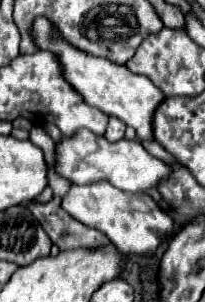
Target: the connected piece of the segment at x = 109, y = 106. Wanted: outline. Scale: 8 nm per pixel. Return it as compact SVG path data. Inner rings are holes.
M45 17L35 19L33 37L35 37L39 49L49 49L61 59L61 63L65 67L65 77L75 87L75 91L81 93L81 97L85 99L87 105L97 107L105 115L117 117L125 125L133 127L137 131L139 141L153 141L155 139L153 137L153 111L161 105L165 95L145 75L131 73L125 65L115 65L107 59L93 57L93 55L87 55L87 53L71 47L69 43L65 43L59 37L59 33L53 29L53 25Z

